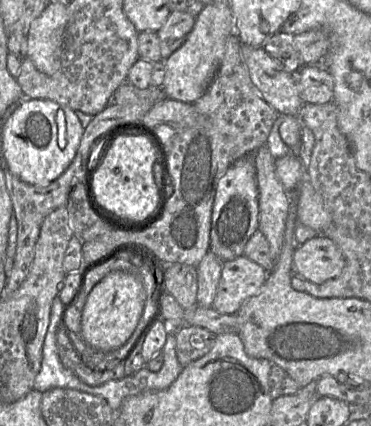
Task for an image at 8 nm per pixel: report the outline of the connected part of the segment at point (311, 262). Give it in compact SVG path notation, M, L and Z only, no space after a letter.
M324 234L298 245L293 254L293 274L315 284L338 277L345 258L340 248Z

